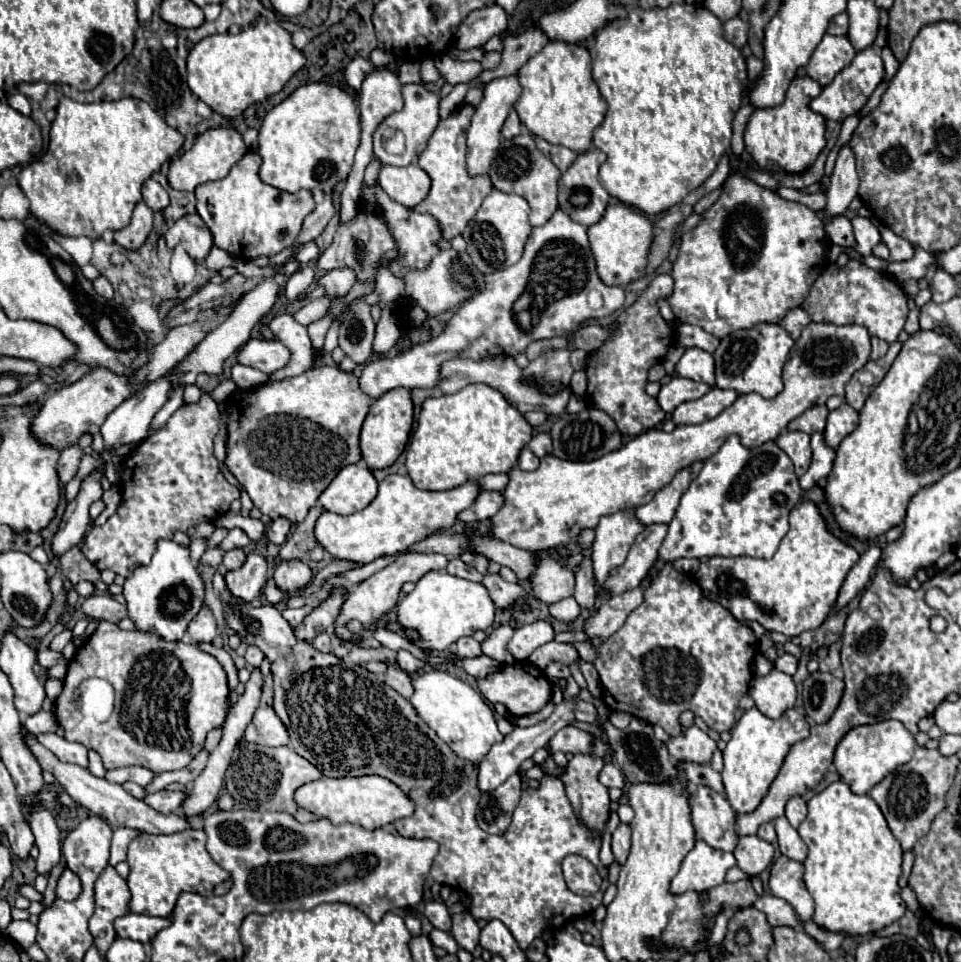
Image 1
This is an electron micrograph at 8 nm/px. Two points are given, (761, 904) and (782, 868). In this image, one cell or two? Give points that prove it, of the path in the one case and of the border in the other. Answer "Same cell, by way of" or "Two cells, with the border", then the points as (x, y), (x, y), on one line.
Two cells, with the border (768, 892), (786, 900), (794, 908), (802, 922)

